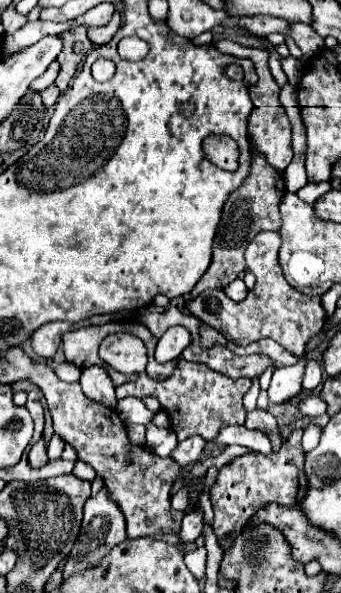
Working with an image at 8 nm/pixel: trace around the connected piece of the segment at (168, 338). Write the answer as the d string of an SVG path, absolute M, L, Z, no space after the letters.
M176 325L176 327L170 327L160 339L158 339L158 345L156 345L156 361L158 363L166 363L166 361L172 361L176 357L180 357L180 353L184 351L184 347L190 345L190 333Z

